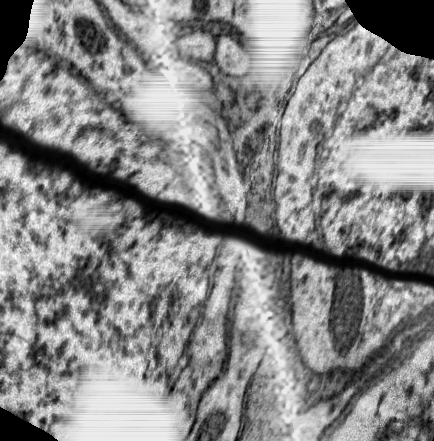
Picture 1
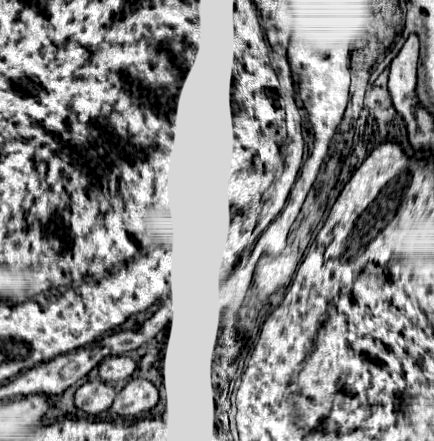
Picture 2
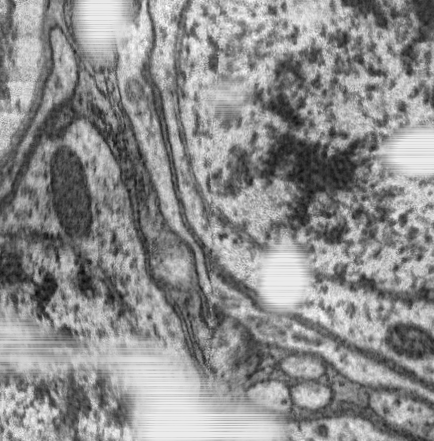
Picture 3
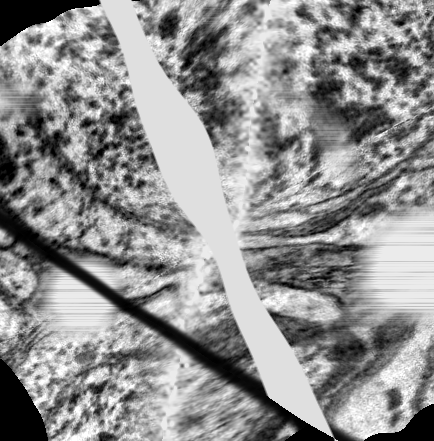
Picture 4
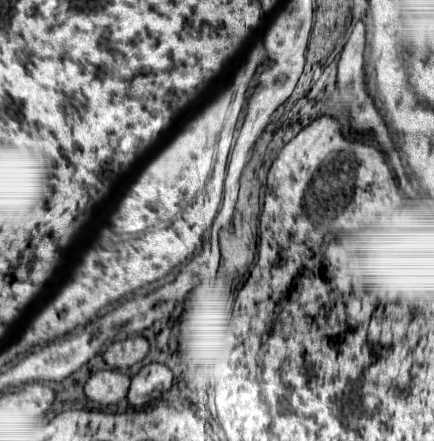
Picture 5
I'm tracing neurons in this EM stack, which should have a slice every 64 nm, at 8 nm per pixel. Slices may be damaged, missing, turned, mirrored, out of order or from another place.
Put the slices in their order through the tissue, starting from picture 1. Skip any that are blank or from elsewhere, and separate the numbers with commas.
1, 3, 5, 2, 4

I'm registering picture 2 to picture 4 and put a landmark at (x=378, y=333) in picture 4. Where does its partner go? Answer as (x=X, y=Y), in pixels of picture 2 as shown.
(x=423, y=139)

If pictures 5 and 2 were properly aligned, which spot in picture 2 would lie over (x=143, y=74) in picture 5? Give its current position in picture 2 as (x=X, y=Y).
(x=90, y=59)

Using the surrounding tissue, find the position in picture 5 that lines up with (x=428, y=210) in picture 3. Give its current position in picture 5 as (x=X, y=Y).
(x=31, y=234)

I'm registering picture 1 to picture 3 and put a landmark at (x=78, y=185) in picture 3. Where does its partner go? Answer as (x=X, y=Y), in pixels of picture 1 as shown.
(x=339, y=298)

